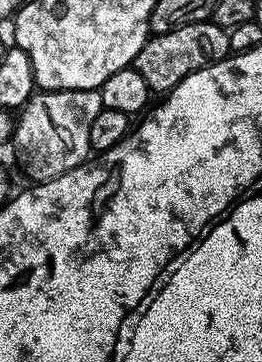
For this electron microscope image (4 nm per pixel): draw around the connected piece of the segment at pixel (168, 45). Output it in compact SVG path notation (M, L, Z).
M210 21L206 23L190 23L181 25L181 29L173 29L173 33L152 34L141 45L141 53L137 53L133 64L135 71L145 77L145 85L153 93L171 91L178 83L185 81L189 73L197 73L197 69L207 67L232 54L229 45L229 33Z

